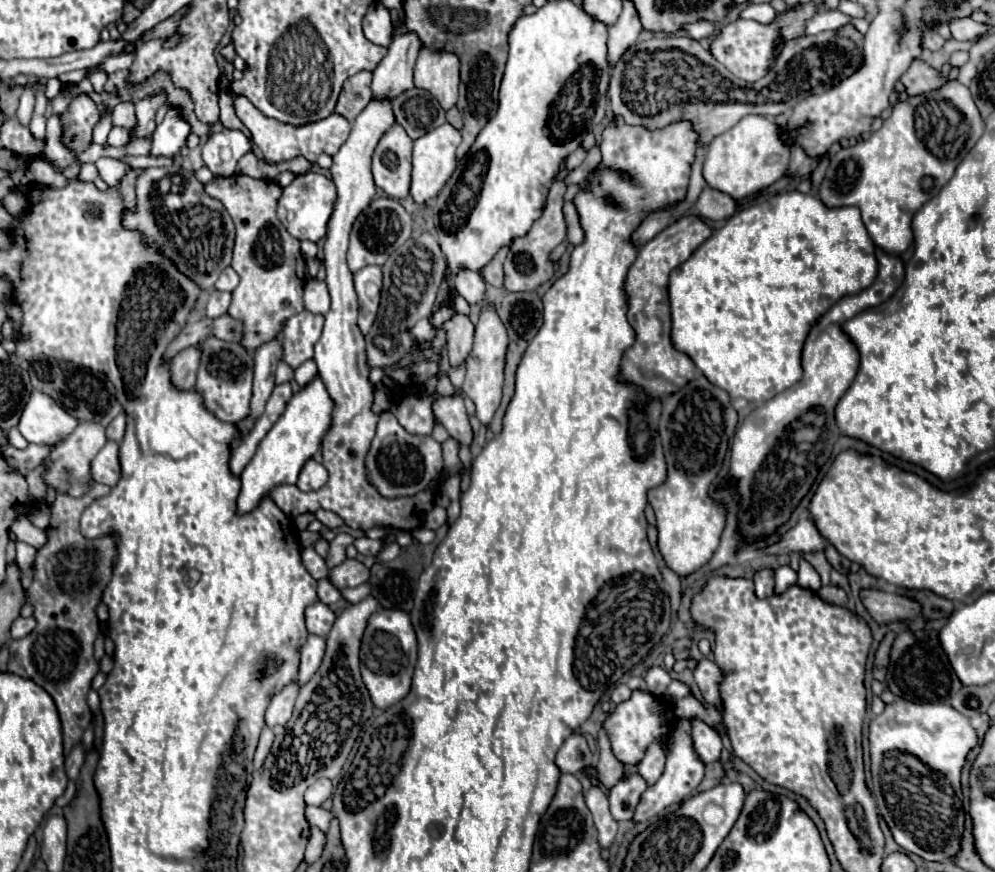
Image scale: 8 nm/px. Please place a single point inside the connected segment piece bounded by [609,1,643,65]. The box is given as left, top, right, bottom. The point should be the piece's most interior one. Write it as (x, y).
(624, 33)

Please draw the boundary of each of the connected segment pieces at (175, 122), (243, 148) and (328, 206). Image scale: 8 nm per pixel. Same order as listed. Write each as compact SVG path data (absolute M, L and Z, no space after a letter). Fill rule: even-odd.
M169 107L165 119L153 131L151 155L177 157L185 147L185 139L191 133L191 125L185 121L181 109Z
M223 129L211 133L203 143L203 161L213 171L213 175L233 175L237 161L251 151L251 141L241 131Z
M305 173L297 175L291 185L283 189L283 195L277 205L277 215L285 229L297 237L299 241L309 239L309 241L319 241L327 233L327 221L333 213L333 201L335 201L335 185L331 179L319 173Z

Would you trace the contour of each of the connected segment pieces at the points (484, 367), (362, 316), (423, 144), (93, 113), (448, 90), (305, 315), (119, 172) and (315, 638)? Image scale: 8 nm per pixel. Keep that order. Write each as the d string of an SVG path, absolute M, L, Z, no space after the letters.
M487 303L481 309L479 321L475 325L475 337L473 337L473 349L467 357L467 377L463 383L463 393L475 403L477 407L477 419L483 425L489 425L493 413L497 411L501 403L501 387L503 387L503 367L505 367L505 351L507 351L509 339L505 325L501 323L499 315L493 311L493 305Z
M367 265L353 275L355 291L359 295L359 329L365 335L377 315L379 293L381 293L381 267Z
M443 123L441 127L435 127L433 131L427 131L413 143L413 181L411 181L411 197L417 203L427 203L429 199L435 199L441 191L441 187L447 183L449 175L453 173L453 167L457 165L457 145L461 143L461 131L457 131L453 125Z
M79 93L61 113L61 143L75 155L83 153L91 145L91 131L99 119L101 115L95 101L87 93Z
M423 47L415 63L415 85L427 89L447 111L457 103L459 59L449 51Z
M301 311L287 319L283 327L283 361L297 369L303 361L313 357L313 345L317 343L323 329L323 315L313 315L309 311Z
M103 157L99 161L95 161L97 169L99 169L99 175L103 177L103 181L113 187L119 183L119 179L129 171L129 165L121 163L119 159L111 159L111 157Z
M309 635L305 645L301 647L301 667L299 667L299 683L307 683L321 665L325 653L325 639L319 635Z

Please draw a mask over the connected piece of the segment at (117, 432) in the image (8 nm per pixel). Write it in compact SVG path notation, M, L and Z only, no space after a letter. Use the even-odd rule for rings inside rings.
M119 413L119 415L107 425L105 433L107 433L107 439L119 443L119 441L123 439L123 433L125 433L125 413Z

